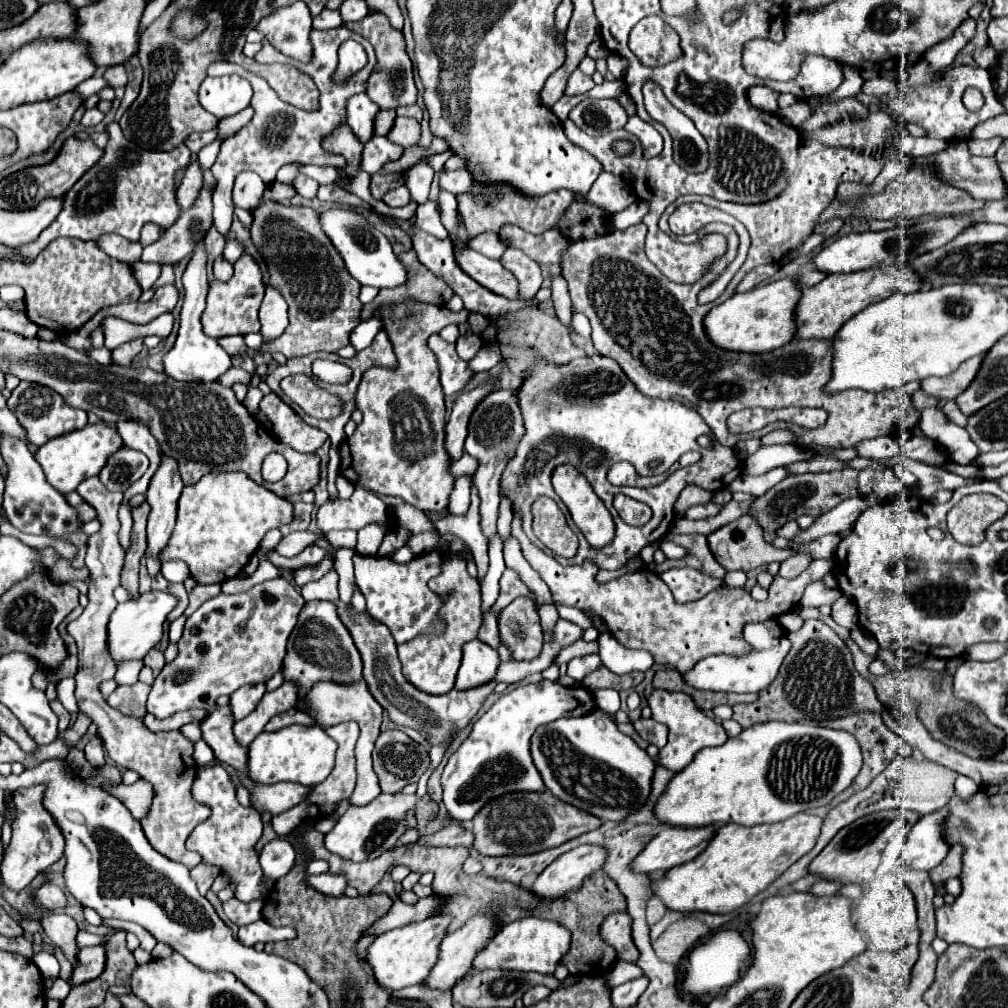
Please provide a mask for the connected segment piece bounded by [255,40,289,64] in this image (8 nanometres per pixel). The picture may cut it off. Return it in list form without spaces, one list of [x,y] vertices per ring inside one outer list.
[[[263,40],[263,48],[255,54],[257,56],[257,62],[263,62],[263,64],[273,64],[273,62],[285,62],[287,64],[287,56],[281,56],[281,52],[277,52],[267,40]]]

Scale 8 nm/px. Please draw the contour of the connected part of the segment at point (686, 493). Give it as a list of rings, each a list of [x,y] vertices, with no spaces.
[[[687,486],[687,488],[681,492],[681,496],[679,496],[677,504],[675,504],[677,518],[681,518],[683,512],[685,512],[687,508],[691,508],[691,506],[711,502],[713,496],[715,496],[713,492],[707,492],[707,490],[703,490],[703,488],[699,488],[699,486]]]

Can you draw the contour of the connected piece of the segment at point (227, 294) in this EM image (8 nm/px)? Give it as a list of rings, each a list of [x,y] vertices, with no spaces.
[[[243,254],[237,262],[235,262],[235,274],[229,282],[213,282],[209,286],[209,294],[207,294],[207,308],[201,316],[201,324],[203,330],[207,332],[207,336],[211,338],[219,338],[219,336],[229,336],[229,334],[247,334],[247,332],[259,332],[261,324],[257,318],[261,300],[265,294],[265,284],[261,278],[261,270],[259,264]]]

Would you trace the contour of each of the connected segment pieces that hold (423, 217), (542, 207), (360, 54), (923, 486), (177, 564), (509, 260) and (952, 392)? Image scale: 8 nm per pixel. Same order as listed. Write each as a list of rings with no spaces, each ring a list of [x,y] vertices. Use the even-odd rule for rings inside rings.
[[[427,200],[425,204],[417,206],[415,214],[417,214],[417,224],[419,224],[421,230],[433,234],[435,238],[447,238],[449,236],[447,230],[445,230],[445,226],[441,224],[441,218],[439,218],[439,212],[435,208],[435,202]]]
[[[473,184],[471,194],[461,194],[457,198],[459,212],[463,216],[463,222],[465,222],[467,232],[469,232],[471,238],[485,232],[485,230],[499,232],[499,228],[503,224],[517,224],[525,232],[543,234],[543,232],[551,230],[557,224],[561,212],[565,212],[565,208],[571,204],[571,200],[573,200],[573,192],[569,192],[569,190],[557,190],[557,192],[545,194],[537,200],[529,200],[525,196],[517,196],[513,192],[513,188],[507,188],[503,184],[495,184],[495,186]]]
[[[347,40],[345,44],[341,44],[338,57],[339,70],[336,70],[334,80],[339,83],[345,82],[351,74],[361,70],[368,60],[363,46],[357,44],[355,40]]]
[[[903,460],[903,466],[907,470],[911,470],[917,478],[919,478],[919,488],[913,490],[917,496],[921,496],[923,500],[931,498],[933,492],[941,490],[941,488],[947,488],[947,490],[957,490],[961,486],[969,486],[969,484],[975,484],[975,482],[983,482],[985,478],[963,478],[959,474],[953,474],[949,470],[943,470],[943,468],[935,468],[935,466],[929,466],[929,464],[923,464],[923,462],[915,462],[915,460]]]
[[[169,560],[169,562],[163,562],[161,574],[169,582],[185,582],[185,578],[189,578],[189,566],[183,560]]]
[[[507,248],[505,254],[501,256],[501,264],[519,280],[519,296],[533,298],[537,294],[543,278],[541,278],[539,264],[535,260],[525,256],[521,250]]]
[[[983,354],[975,356],[973,360],[963,362],[961,368],[957,368],[957,372],[945,376],[945,378],[925,378],[921,382],[921,390],[933,398],[953,400],[957,394],[961,394],[969,386],[969,380],[973,380],[973,376],[977,374],[981,360],[983,360]]]

